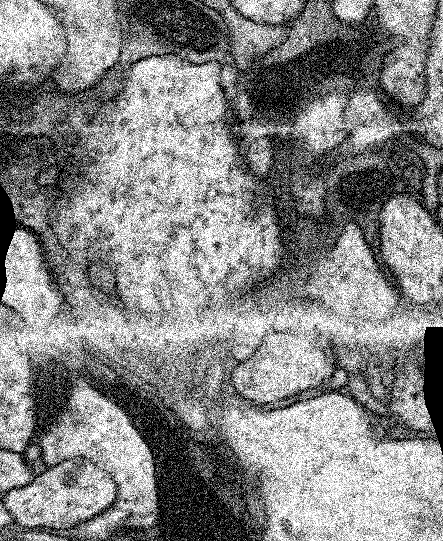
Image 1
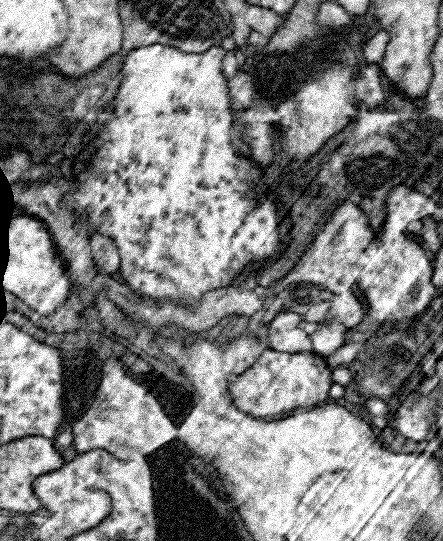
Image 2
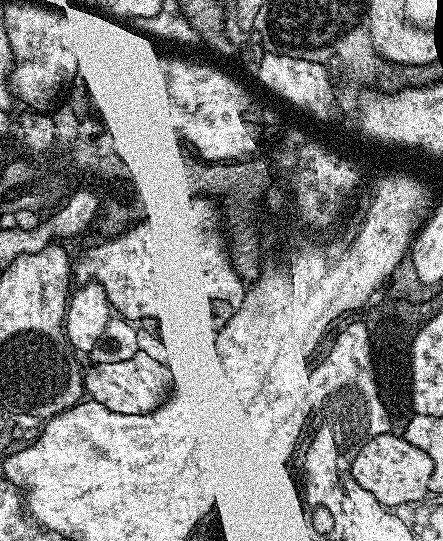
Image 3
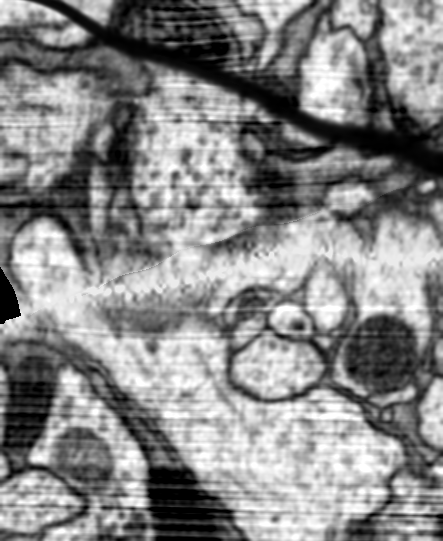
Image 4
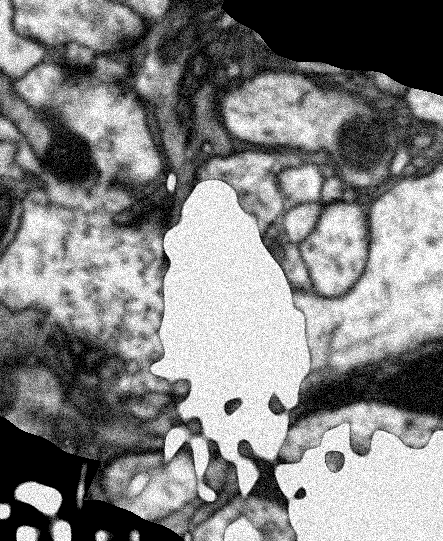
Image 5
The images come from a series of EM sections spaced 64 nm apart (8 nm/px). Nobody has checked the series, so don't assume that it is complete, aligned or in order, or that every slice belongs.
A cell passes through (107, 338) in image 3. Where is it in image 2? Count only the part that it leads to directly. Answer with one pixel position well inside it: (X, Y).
(292, 340)

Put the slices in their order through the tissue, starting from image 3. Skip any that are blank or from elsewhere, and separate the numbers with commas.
3, 4, 5, 2, 1

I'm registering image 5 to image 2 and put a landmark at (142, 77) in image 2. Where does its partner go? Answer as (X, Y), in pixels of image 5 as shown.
(24, 279)

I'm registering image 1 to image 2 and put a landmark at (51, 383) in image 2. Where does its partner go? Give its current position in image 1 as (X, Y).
(20, 396)

